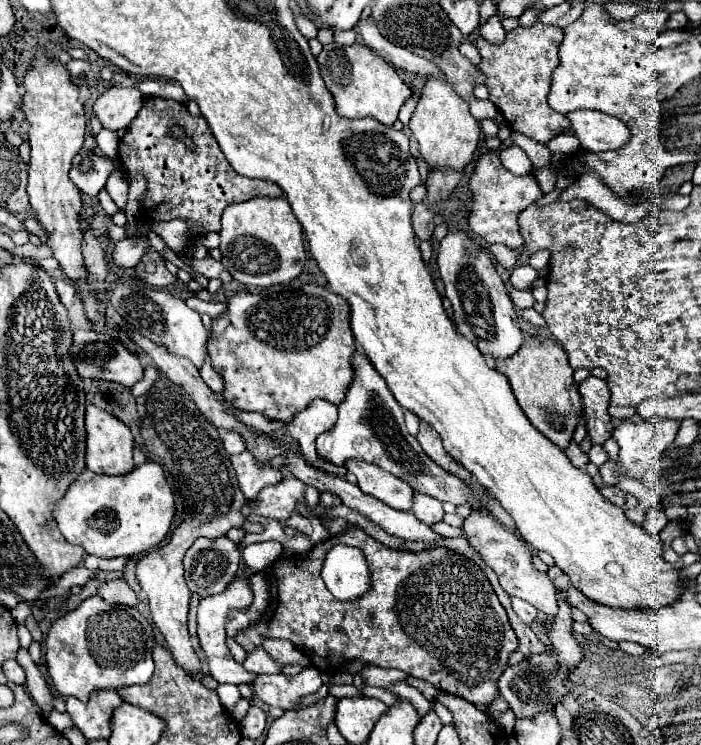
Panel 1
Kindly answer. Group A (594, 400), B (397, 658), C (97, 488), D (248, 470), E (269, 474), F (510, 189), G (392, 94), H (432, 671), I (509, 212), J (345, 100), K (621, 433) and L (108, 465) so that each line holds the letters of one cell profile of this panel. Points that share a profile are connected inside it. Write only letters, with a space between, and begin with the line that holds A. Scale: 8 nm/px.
A
B H
C
D E
F I
G J
K
L

